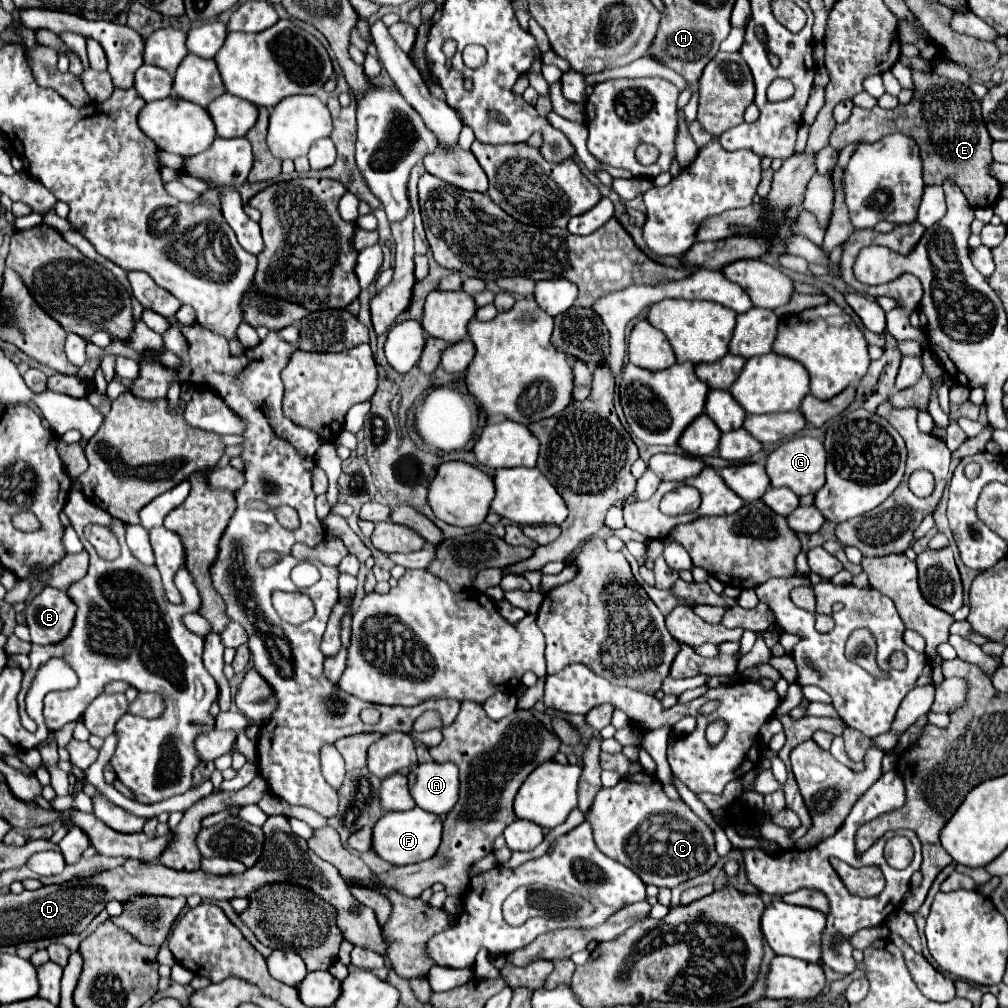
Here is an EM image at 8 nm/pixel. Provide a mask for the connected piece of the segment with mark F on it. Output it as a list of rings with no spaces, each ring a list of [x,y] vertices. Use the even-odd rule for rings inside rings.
[[[415,806],[413,810],[405,812],[387,812],[381,820],[377,820],[377,824],[373,826],[371,850],[393,866],[407,866],[431,858],[437,852],[439,842],[441,842],[441,818]]]

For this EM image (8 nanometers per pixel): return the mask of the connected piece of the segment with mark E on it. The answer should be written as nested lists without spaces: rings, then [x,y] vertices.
[[[933,70],[913,72],[913,82],[915,94],[905,106],[899,104],[893,110],[883,110],[879,106],[871,110],[853,108],[849,120],[835,126],[831,148],[839,152],[845,144],[877,142],[893,132],[907,134],[919,146],[925,184],[941,184],[945,178],[951,178],[963,190],[971,206],[993,206],[999,198],[1001,184],[989,174],[993,140],[981,120],[979,100],[967,86],[941,78]]]

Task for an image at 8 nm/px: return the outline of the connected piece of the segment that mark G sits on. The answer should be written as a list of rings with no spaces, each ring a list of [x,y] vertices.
[[[811,436],[787,440],[767,456],[765,470],[773,488],[785,486],[793,490],[797,496],[815,494],[825,484],[825,448],[817,438]]]

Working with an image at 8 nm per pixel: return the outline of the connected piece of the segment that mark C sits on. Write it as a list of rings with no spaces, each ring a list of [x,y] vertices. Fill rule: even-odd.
[[[645,772],[625,776],[613,788],[601,788],[585,820],[593,828],[597,848],[631,868],[645,884],[673,888],[705,874],[719,860],[713,830],[685,802],[669,800],[661,782]]]

